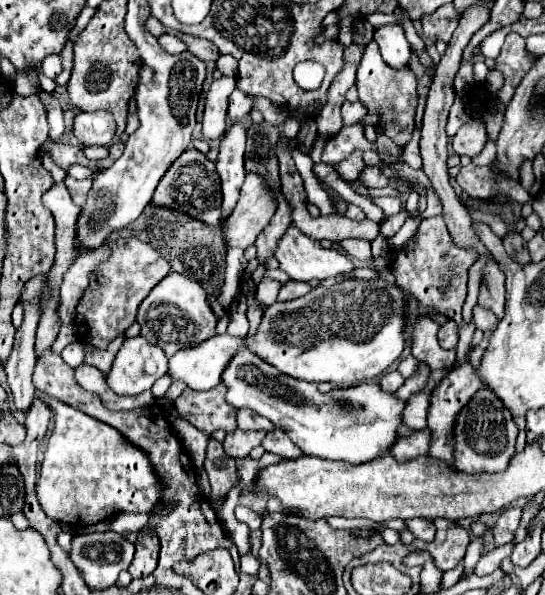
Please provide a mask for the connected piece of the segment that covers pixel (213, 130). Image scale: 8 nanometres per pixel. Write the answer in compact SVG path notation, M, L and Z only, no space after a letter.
M220 77L212 81L210 91L206 93L206 107L202 121L204 139L220 139L224 135L228 97L234 89L236 89L236 77Z

